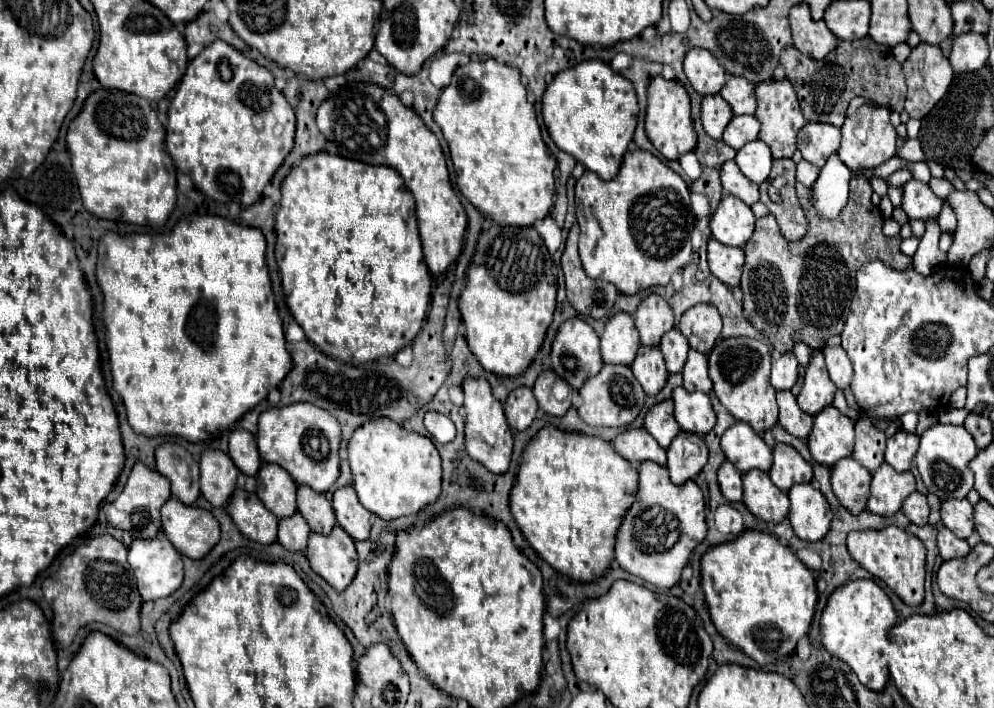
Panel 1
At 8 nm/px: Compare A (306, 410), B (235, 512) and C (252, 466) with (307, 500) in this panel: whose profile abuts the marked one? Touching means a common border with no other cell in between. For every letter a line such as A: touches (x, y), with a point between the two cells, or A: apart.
A: touches (312, 489)
B: apart
C: apart

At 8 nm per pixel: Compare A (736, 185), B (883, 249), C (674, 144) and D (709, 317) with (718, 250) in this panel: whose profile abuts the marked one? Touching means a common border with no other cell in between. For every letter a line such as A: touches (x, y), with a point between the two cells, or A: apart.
A: apart
B: touches (743, 266)
C: apart
D: apart

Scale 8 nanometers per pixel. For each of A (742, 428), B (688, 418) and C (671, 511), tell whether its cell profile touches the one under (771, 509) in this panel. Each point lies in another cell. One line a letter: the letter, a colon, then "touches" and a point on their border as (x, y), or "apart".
A: touches (755, 468)
B: apart
C: apart

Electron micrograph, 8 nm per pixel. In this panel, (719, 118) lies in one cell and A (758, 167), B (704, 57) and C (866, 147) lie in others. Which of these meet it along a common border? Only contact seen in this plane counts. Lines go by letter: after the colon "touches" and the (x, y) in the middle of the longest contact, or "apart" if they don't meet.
A: apart
B: touches (711, 94)
C: apart

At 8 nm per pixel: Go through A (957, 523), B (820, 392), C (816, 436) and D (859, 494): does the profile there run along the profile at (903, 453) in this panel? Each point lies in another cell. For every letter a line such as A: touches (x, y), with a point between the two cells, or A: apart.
A: apart
B: apart
C: apart
D: apart

